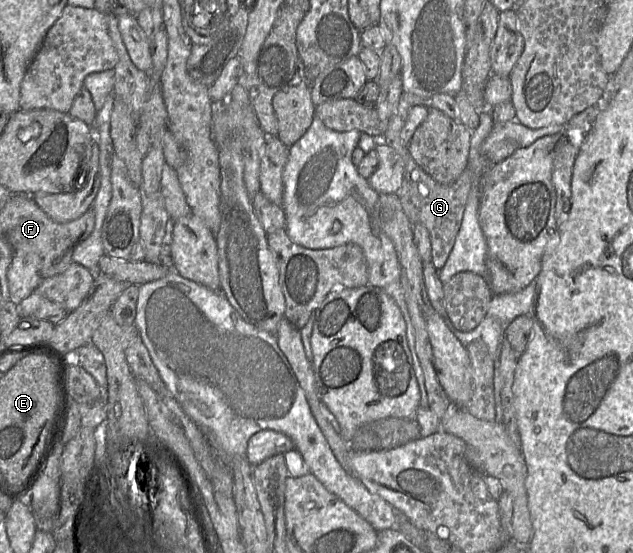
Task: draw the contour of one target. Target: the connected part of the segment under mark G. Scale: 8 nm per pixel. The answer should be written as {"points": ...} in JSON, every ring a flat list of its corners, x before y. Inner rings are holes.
{"points":[[403,92,397,110,390,119,388,128,384,132,381,141,393,148,403,161,402,185,396,194,401,202,403,211,412,224,419,223,427,228,431,242,431,262,437,270,440,270,449,257,462,224,468,194,472,186,472,172,466,168,452,184,440,184,415,162,408,150,408,146,403,144,400,133,410,108,416,104,424,104,425,101,415,99,414,96]]}

